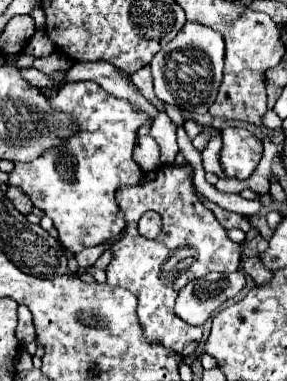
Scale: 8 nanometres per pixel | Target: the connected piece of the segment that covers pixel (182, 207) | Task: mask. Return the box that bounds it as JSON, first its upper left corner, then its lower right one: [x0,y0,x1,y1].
[106,165,242,357]

